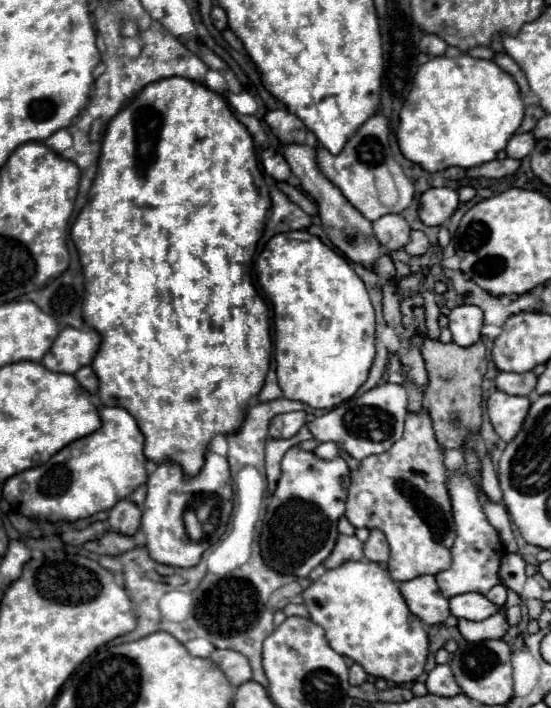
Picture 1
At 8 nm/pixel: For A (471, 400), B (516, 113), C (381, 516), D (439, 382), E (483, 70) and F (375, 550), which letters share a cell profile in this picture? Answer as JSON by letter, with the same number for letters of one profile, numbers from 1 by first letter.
{"A":1,"B":2,"C":3,"D":1,"E":2,"F":4}

